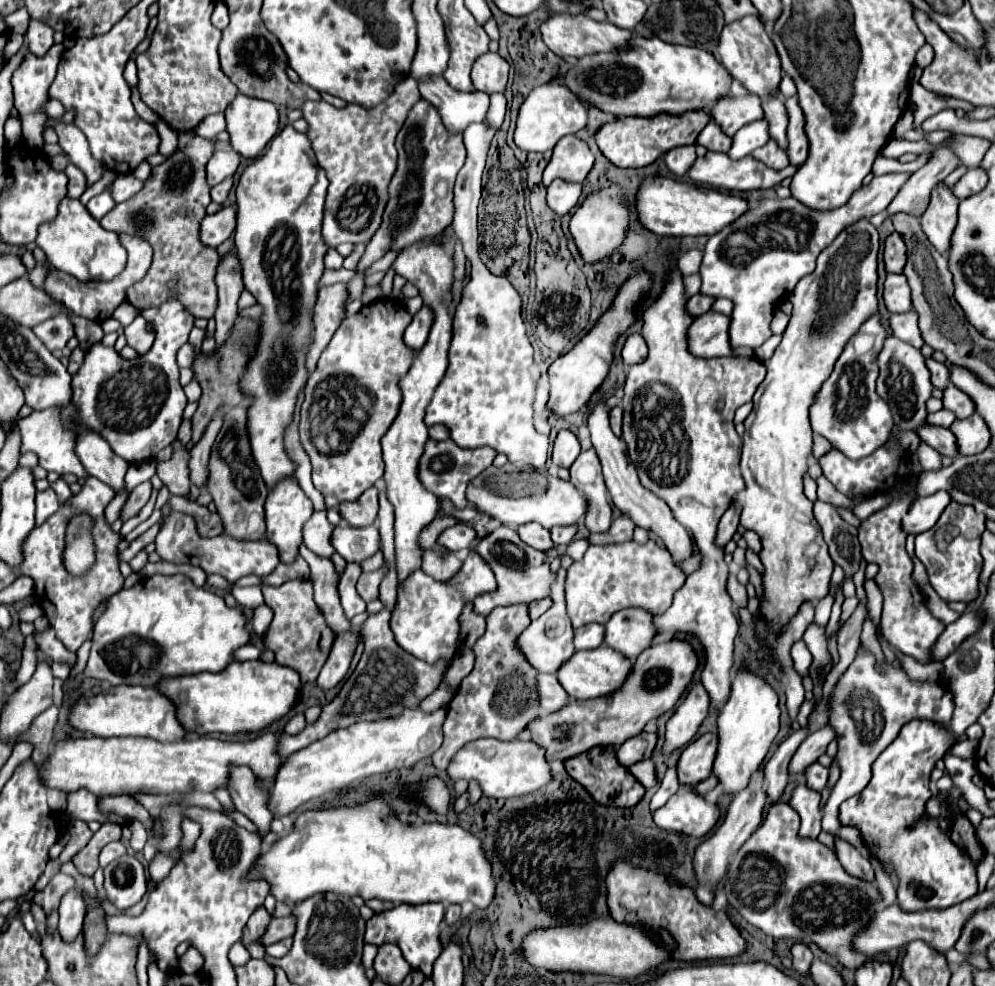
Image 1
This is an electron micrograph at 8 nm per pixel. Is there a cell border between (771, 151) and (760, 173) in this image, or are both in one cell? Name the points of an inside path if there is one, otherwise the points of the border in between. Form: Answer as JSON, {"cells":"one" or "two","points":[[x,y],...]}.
{"cells":"two","points":[[752,155],[756,160],[776,170],[781,170],[790,165]]}

